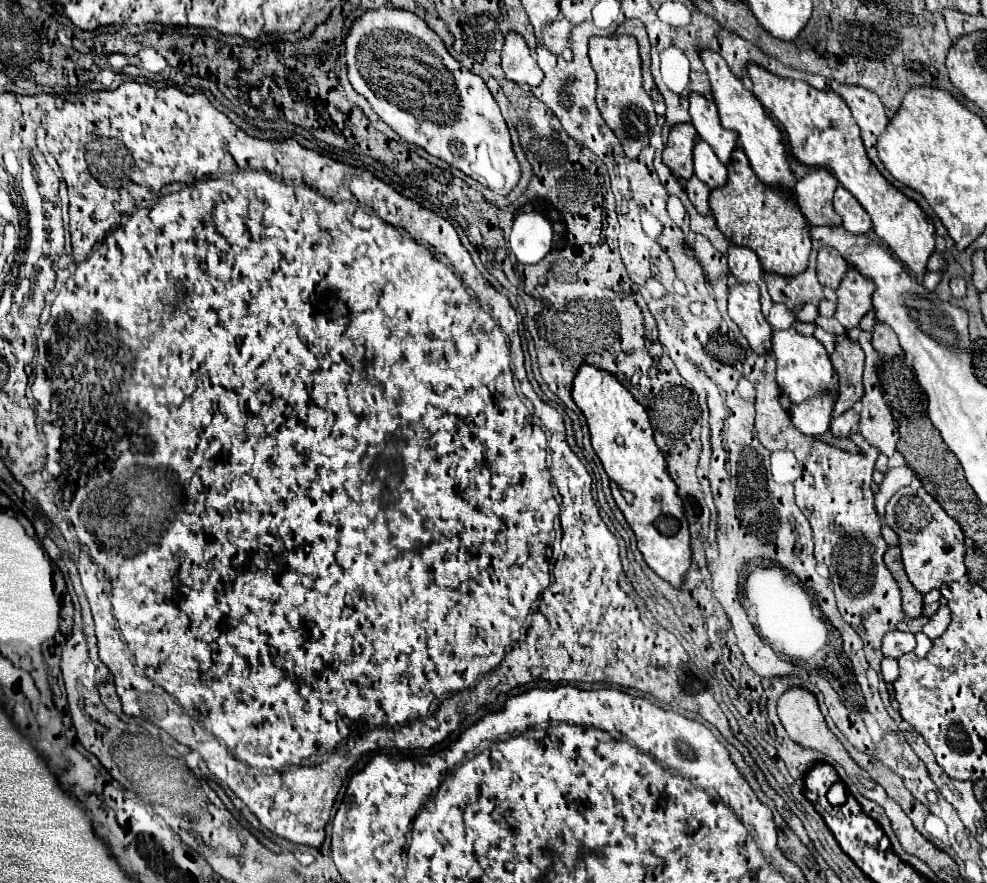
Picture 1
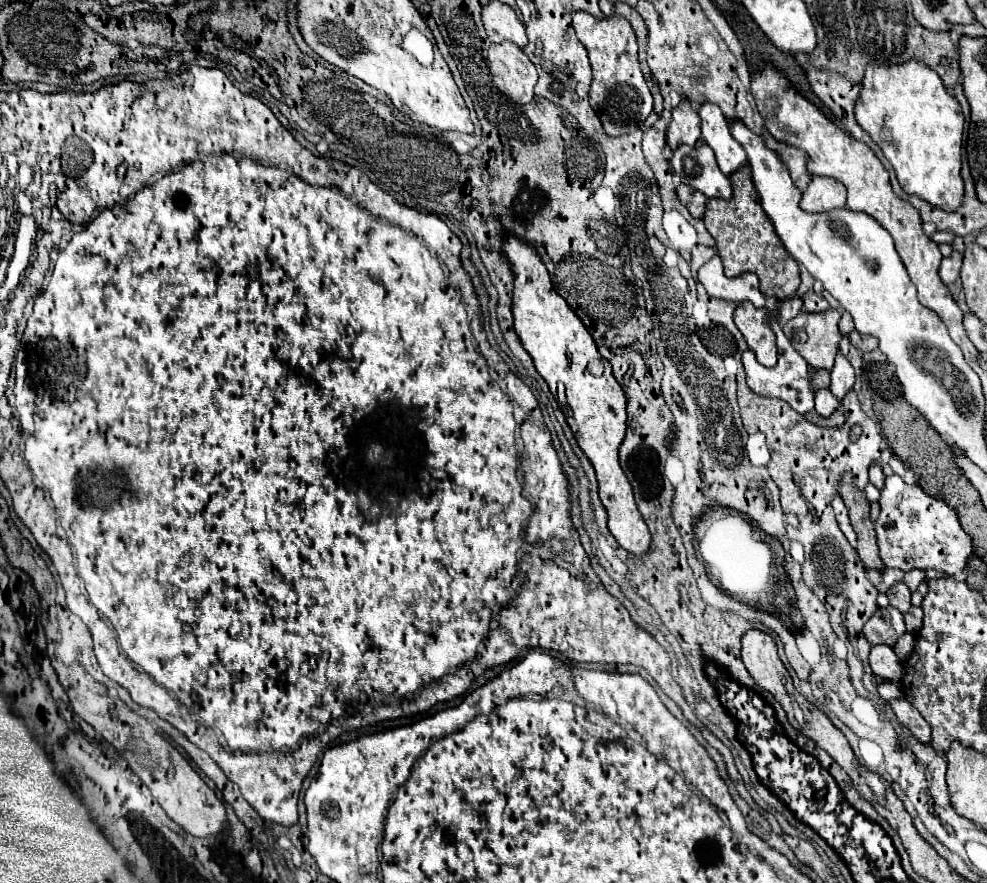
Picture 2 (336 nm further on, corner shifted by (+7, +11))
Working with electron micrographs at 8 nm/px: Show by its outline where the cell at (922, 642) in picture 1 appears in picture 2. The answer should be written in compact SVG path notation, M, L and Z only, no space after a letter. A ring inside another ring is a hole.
M905 632L905 634L897 640L897 644L895 644L893 650L899 654L901 660L905 660L905 658L913 652L913 648L915 648L915 636L909 634L909 632Z

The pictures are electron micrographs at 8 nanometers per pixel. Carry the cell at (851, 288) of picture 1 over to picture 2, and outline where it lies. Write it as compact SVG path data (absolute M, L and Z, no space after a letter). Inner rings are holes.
M839 310L817 312L811 316L807 316L807 312L799 312L783 326L783 332L791 340L793 348L807 360L807 364L815 366L817 370L831 370L843 338L839 320Z

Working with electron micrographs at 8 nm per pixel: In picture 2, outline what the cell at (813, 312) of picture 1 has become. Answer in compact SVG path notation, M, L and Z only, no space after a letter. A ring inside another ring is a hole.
M809 290L805 296L803 296L803 302L805 302L805 310L807 312L825 312L829 308L827 300L821 296L821 294L815 294L813 290Z

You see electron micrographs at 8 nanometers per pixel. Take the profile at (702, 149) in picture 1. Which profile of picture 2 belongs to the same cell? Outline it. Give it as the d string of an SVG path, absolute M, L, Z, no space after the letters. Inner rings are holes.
M707 144L699 148L681 146L675 150L671 166L683 184L693 186L707 198L729 198L731 184L729 178L719 170L715 154Z

